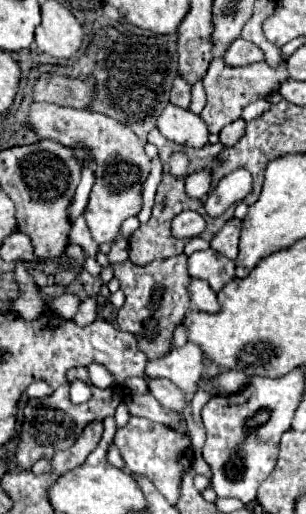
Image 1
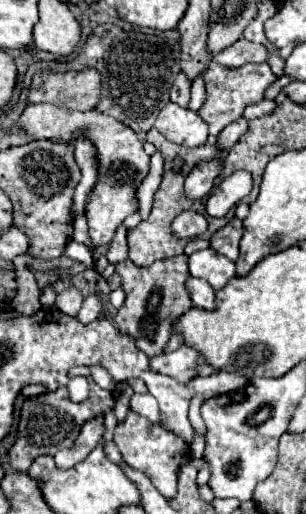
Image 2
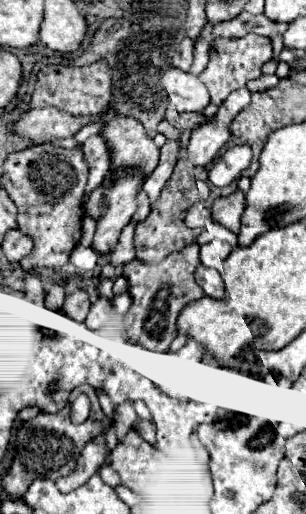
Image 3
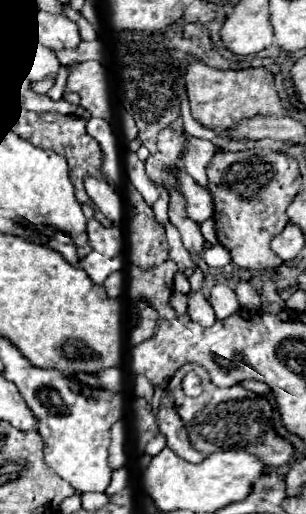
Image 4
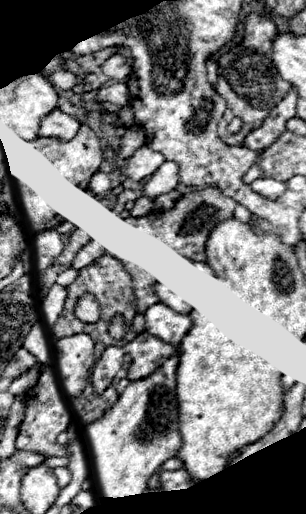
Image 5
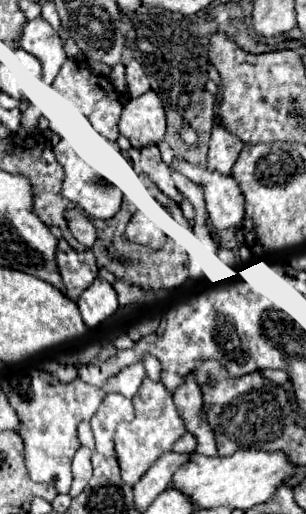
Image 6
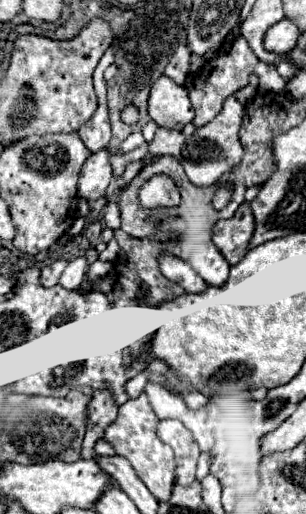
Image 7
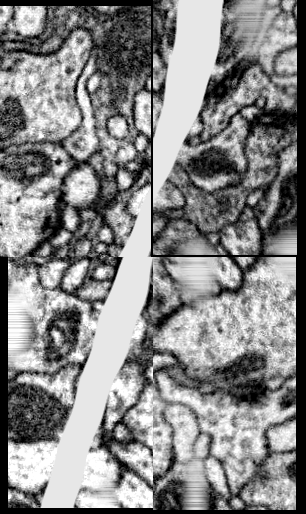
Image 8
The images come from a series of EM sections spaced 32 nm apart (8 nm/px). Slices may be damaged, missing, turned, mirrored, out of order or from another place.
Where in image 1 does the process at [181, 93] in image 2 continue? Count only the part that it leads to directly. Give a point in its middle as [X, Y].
[181, 94]

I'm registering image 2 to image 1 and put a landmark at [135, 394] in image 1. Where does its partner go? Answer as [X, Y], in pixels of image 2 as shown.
[135, 394]

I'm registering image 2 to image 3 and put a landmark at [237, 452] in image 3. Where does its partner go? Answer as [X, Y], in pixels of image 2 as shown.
[237, 428]

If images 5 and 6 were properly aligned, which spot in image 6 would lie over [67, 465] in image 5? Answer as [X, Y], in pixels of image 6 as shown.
[16, 112]

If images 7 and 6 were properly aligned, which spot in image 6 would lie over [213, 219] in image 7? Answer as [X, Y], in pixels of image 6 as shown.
[92, 252]

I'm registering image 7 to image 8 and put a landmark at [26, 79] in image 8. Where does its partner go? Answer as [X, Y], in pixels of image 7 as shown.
[39, 61]

